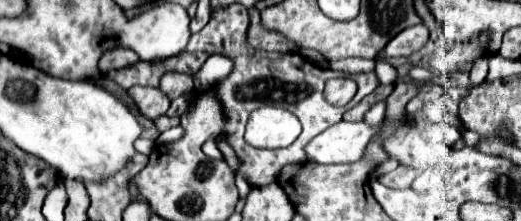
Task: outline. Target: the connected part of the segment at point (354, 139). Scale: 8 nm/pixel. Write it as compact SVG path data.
M383 119L379 125L367 125L365 121L339 121L337 125L325 129L321 135L309 141L307 149L307 159L317 161L317 163L355 163L363 159L369 143L383 133L383 127L387 125L387 119Z

